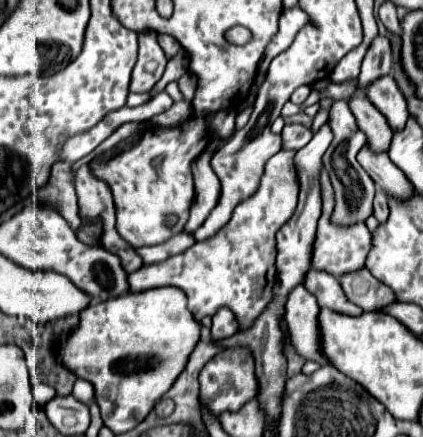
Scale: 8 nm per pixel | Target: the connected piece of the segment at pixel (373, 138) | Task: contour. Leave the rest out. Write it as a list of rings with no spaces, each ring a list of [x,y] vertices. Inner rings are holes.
[[[365,96],[349,98],[349,108],[357,118],[357,126],[365,132],[369,146],[375,150],[387,150],[393,134],[387,118]]]

